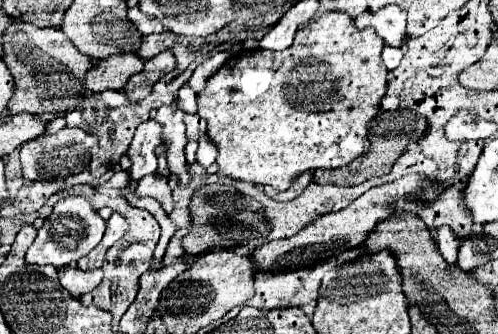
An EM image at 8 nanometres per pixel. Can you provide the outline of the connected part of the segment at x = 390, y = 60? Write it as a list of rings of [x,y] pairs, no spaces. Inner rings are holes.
[[[385,44],[383,52],[381,52],[381,58],[383,58],[385,66],[387,66],[389,70],[393,70],[393,68],[399,66],[399,62],[401,62],[401,58],[403,58],[403,50],[401,50],[401,48],[391,48],[391,46]]]

